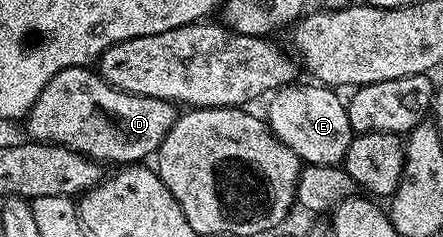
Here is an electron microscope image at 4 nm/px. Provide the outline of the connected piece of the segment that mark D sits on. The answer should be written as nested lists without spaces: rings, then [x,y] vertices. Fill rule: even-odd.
[[[86,66],[61,69],[61,73],[57,73],[57,77],[53,77],[45,89],[41,89],[41,97],[37,97],[33,109],[25,116],[25,124],[31,134],[28,136],[36,143],[55,143],[58,147],[68,147],[104,164],[135,165],[146,160],[143,159],[146,155],[154,156],[158,152],[169,129],[173,129],[176,118],[176,104],[167,99],[125,93],[106,83],[90,66]]]

